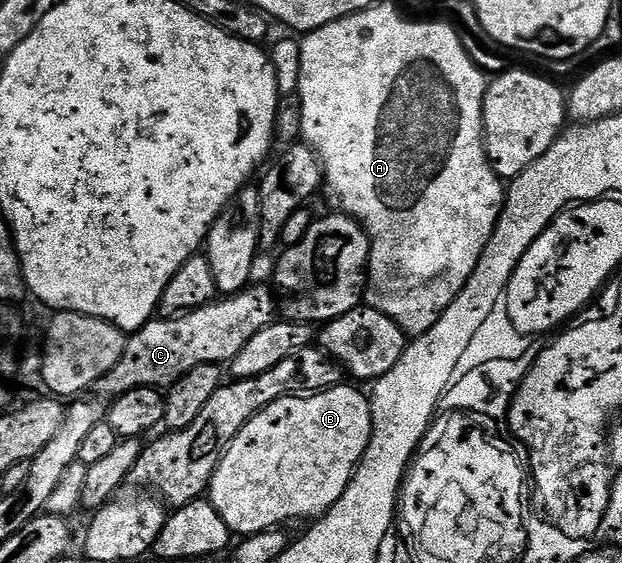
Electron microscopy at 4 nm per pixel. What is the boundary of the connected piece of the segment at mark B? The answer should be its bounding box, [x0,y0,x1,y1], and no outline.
[207,386,372,537]

